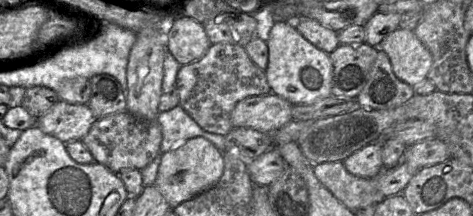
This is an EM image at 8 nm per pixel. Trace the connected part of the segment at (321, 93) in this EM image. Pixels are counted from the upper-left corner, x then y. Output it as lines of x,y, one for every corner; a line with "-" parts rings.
275,22
266,40
268,64
266,79
271,93
294,105
313,104
331,96
333,65
330,55
307,41
292,22

